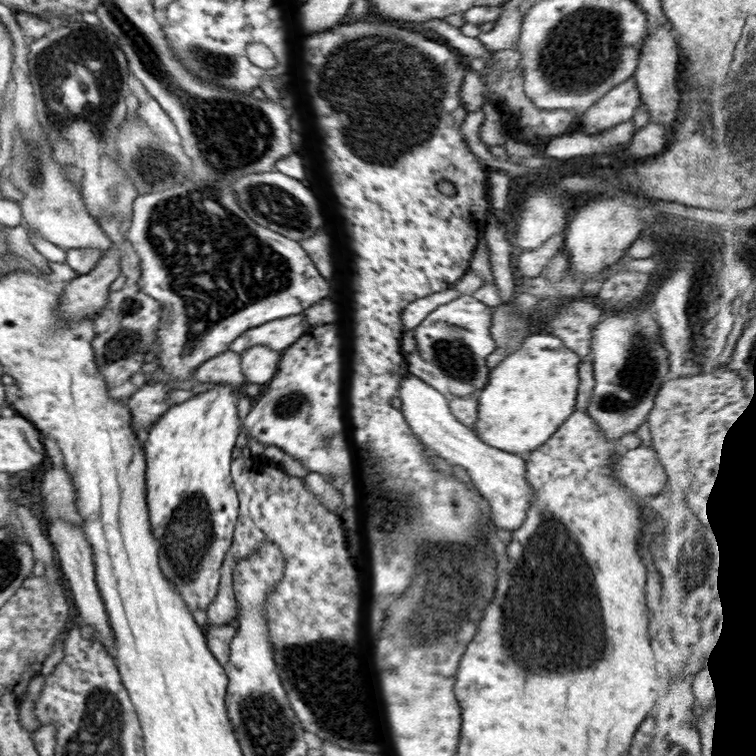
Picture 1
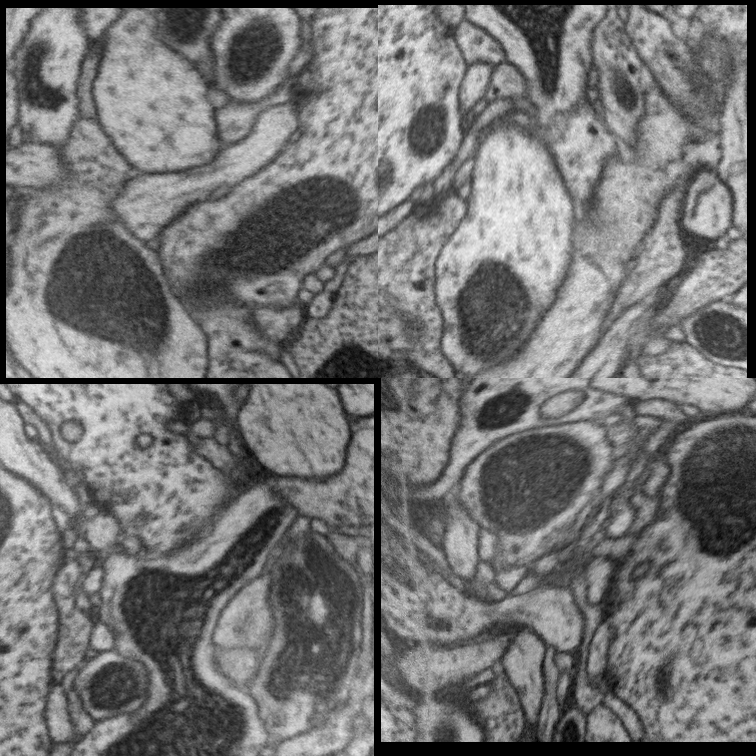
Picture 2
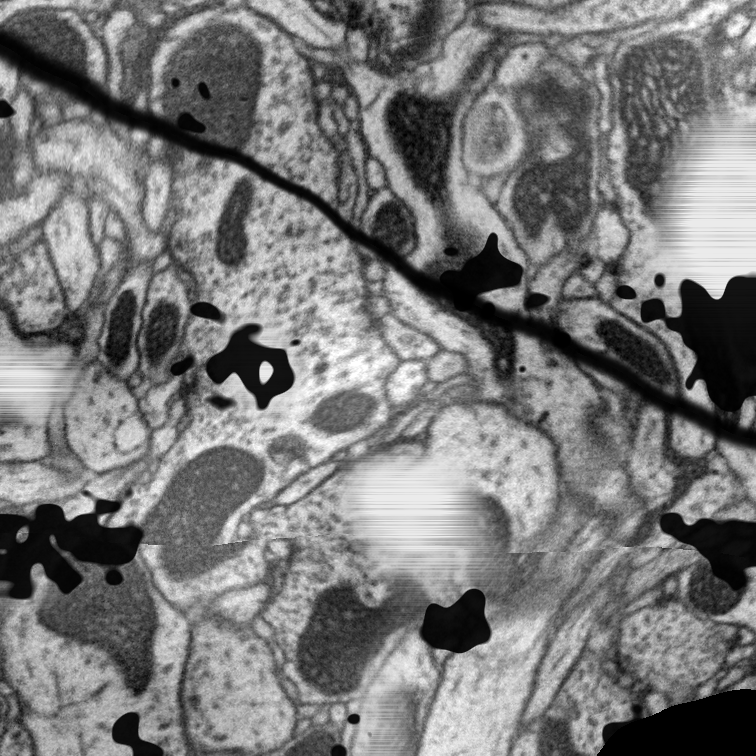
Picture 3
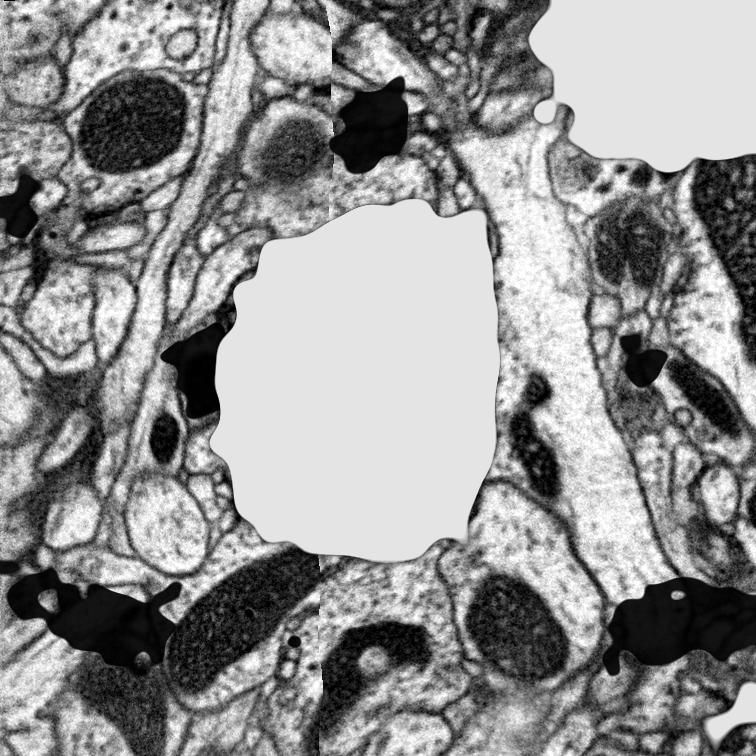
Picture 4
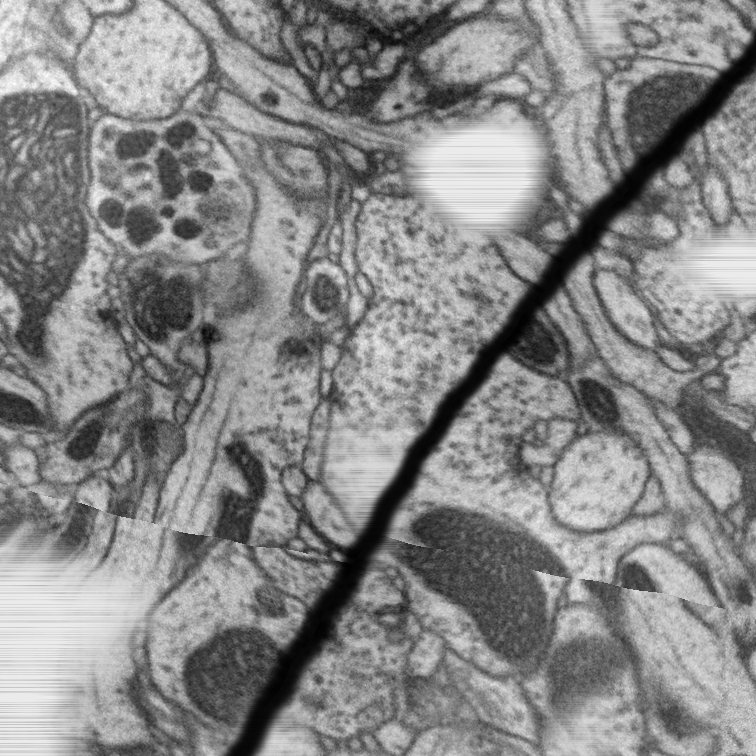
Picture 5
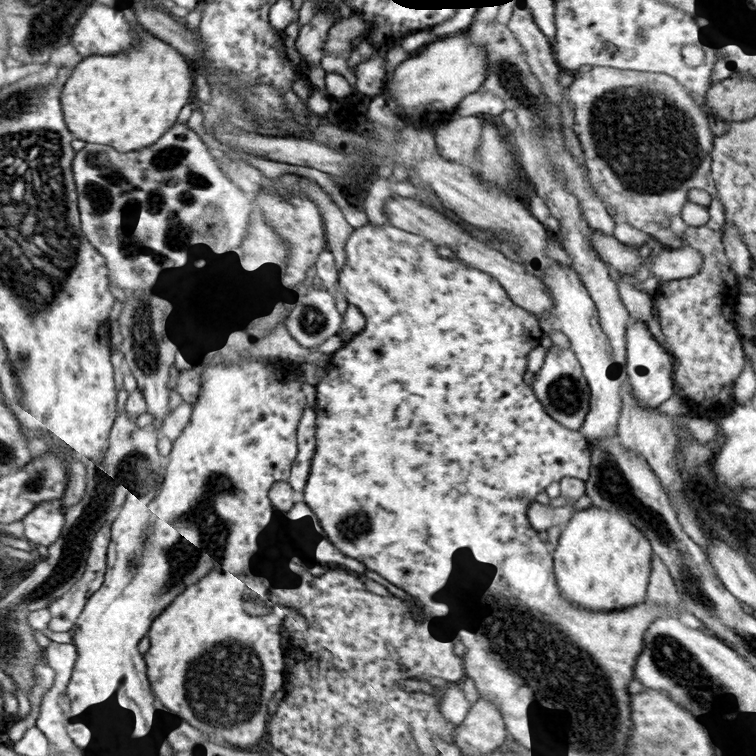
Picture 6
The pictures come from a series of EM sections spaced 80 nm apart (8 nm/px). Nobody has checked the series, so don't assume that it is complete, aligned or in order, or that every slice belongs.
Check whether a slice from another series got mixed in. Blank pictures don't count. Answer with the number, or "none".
none

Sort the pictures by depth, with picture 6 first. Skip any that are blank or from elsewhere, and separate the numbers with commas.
6, 5, 4, 3, 2, 1

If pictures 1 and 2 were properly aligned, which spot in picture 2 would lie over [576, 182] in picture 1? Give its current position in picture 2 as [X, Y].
[534, 602]

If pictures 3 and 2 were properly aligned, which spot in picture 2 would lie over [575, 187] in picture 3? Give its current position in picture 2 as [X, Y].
[331, 684]

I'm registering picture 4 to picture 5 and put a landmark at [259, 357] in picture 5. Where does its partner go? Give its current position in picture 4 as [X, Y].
[532, 302]

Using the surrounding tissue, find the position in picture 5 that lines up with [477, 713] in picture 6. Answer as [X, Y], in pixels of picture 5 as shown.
[419, 632]

